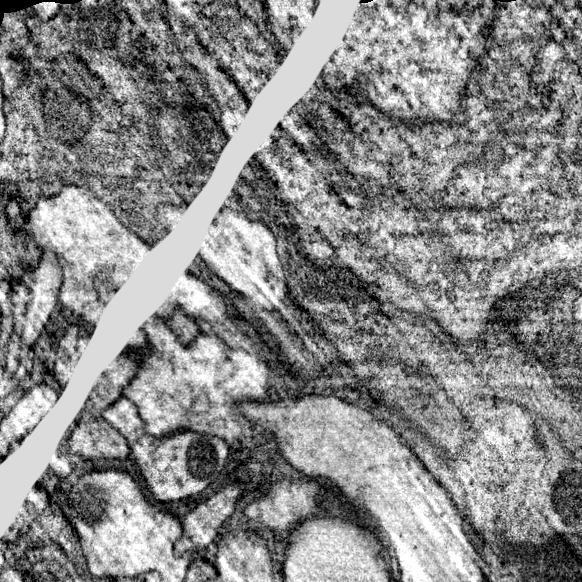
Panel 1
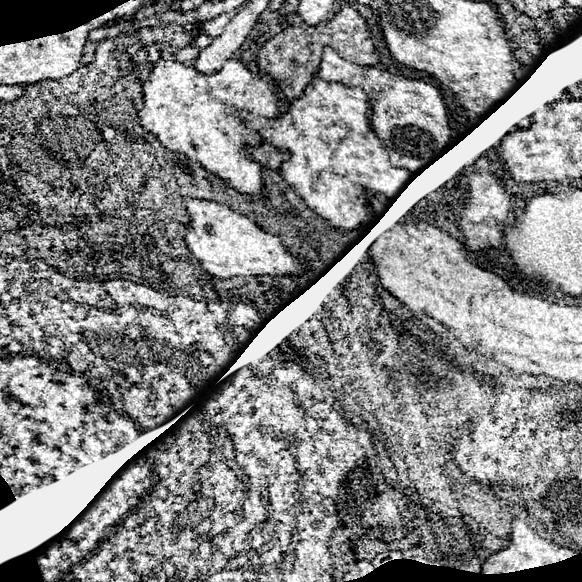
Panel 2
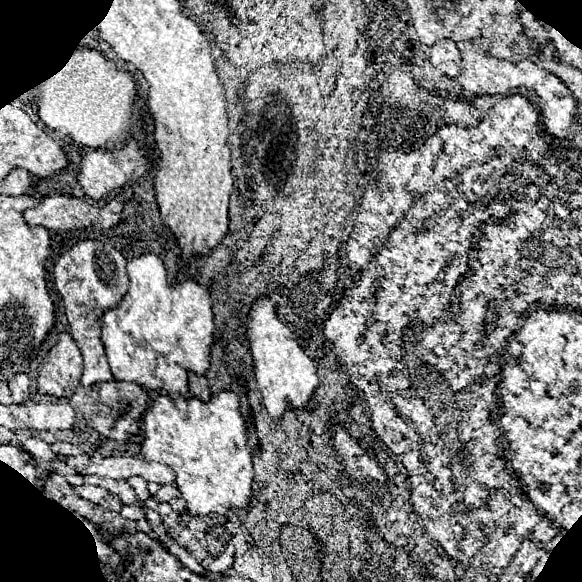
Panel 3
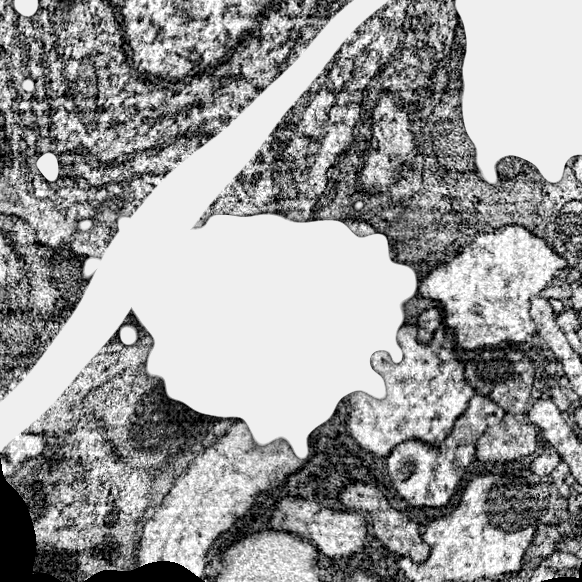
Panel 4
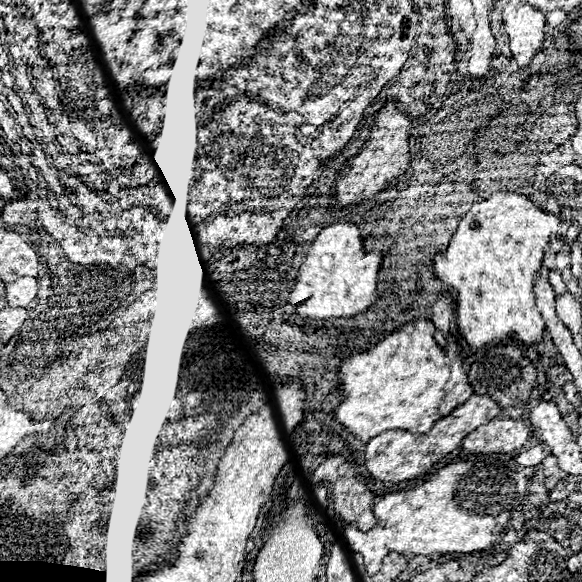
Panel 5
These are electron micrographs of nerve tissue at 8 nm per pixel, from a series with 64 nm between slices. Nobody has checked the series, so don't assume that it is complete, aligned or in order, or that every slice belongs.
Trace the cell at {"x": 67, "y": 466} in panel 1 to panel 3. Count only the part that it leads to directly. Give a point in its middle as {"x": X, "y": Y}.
{"x": 19, "y": 386}

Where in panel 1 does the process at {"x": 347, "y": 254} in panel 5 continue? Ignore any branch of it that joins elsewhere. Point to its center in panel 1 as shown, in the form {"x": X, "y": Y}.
{"x": 242, "y": 253}

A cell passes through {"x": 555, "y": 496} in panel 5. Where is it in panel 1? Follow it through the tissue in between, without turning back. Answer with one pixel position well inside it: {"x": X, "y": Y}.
{"x": 38, "y": 494}

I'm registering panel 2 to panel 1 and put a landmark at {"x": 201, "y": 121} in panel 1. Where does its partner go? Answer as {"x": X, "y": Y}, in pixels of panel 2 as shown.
{"x": 109, "y": 259}

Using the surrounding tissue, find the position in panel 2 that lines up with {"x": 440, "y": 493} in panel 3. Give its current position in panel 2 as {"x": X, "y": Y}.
{"x": 31, "y": 291}

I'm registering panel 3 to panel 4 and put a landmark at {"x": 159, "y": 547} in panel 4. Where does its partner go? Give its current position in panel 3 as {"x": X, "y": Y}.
{"x": 177, "y": 43}

